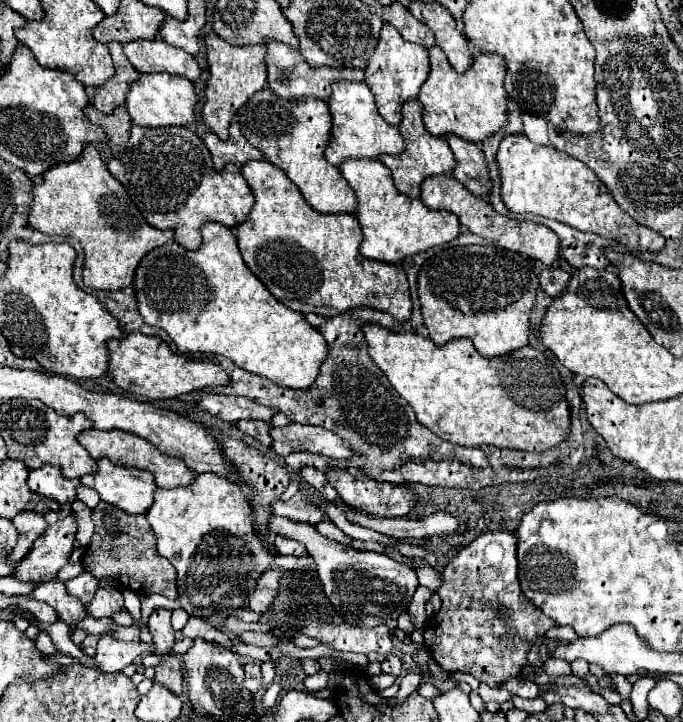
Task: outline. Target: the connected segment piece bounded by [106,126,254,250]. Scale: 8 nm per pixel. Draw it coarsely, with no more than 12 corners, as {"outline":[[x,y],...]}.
{"outline":[[134,126],[106,162],[148,224],[188,250],[246,222],[236,164],[190,128]]}

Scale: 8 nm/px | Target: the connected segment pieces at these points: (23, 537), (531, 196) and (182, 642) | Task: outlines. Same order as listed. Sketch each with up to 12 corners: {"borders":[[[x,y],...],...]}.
{"borders":[[[22,510],[12,518],[20,538],[12,550],[16,560],[28,554],[28,548],[48,528],[44,514]],[[526,136],[498,148],[502,200],[660,252],[580,160]],[[176,630],[174,654],[184,654],[192,646],[192,638],[186,638]]]}

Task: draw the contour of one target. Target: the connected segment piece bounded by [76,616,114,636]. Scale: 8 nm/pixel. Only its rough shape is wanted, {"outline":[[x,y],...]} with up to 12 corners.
{"outline":[[92,616],[82,620],[76,628],[88,634],[110,632],[112,620],[94,620]]}

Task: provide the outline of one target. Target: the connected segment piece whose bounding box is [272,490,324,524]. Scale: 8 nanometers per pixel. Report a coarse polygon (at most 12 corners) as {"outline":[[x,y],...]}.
{"outline":[[299,490],[288,501],[272,502],[278,516],[318,524],[324,514]]}

